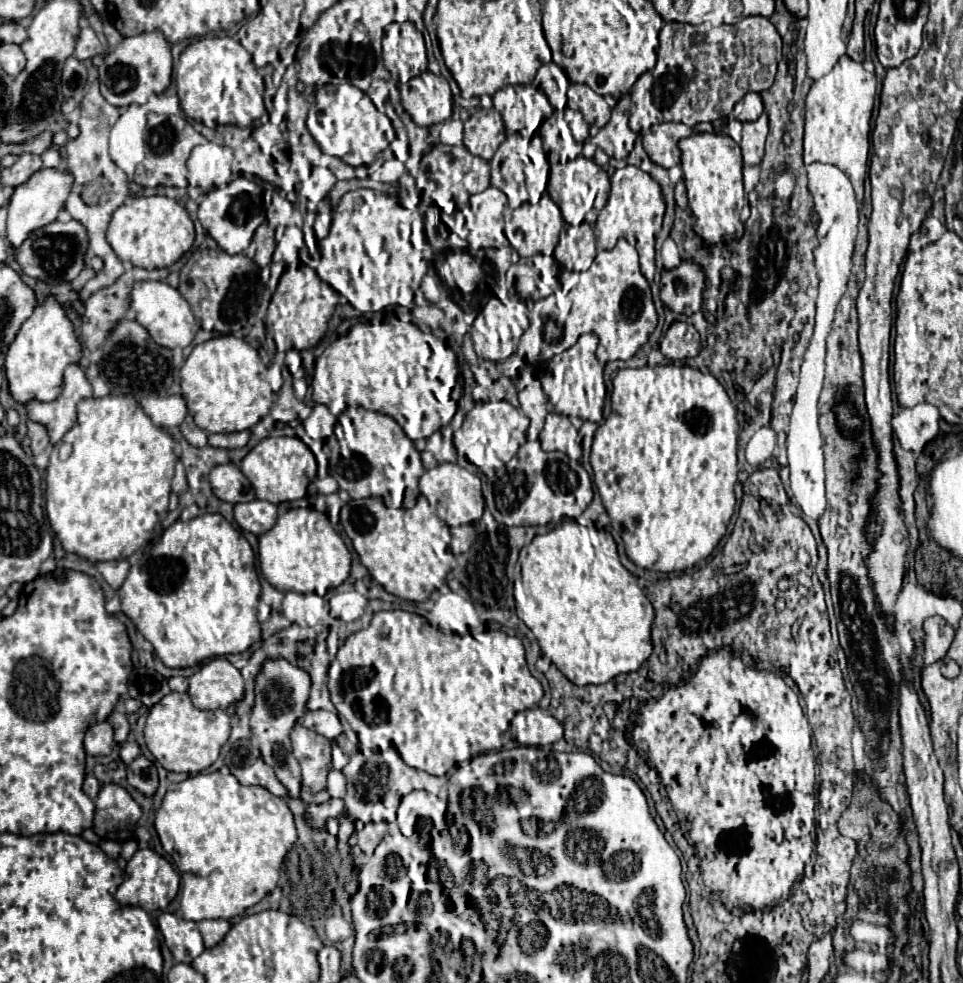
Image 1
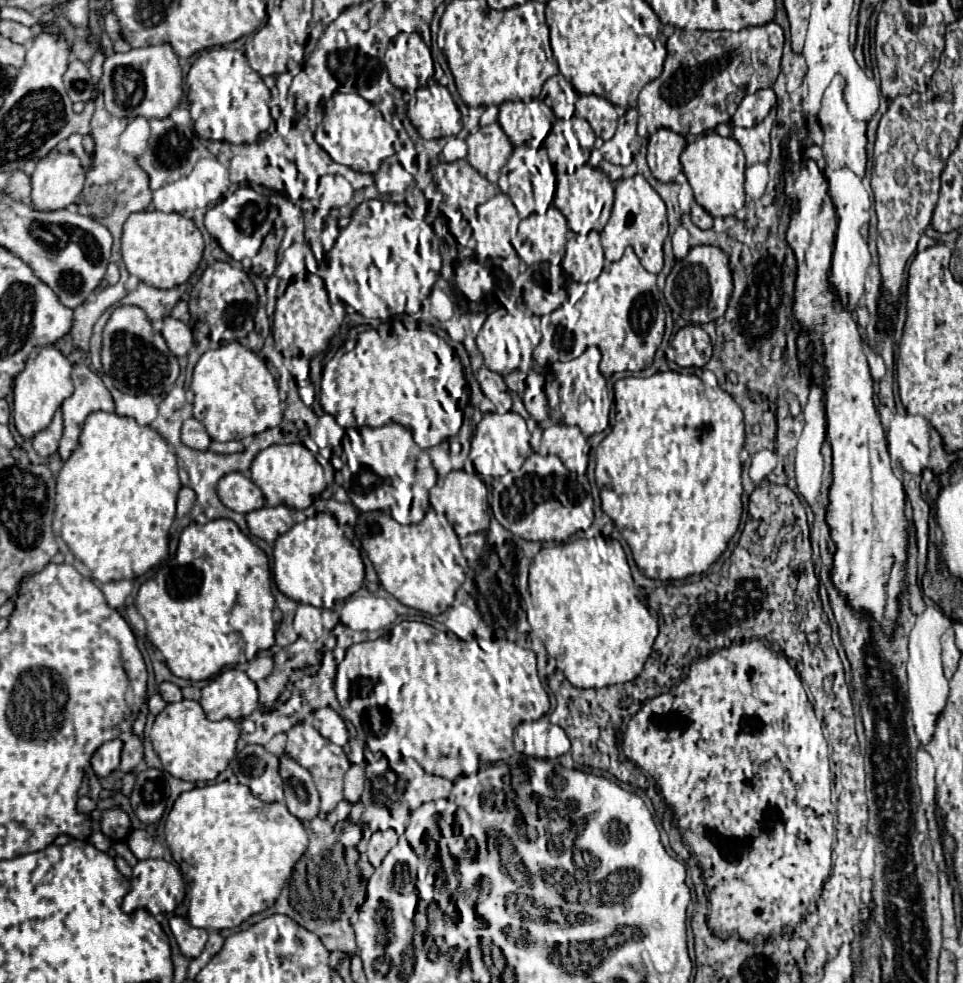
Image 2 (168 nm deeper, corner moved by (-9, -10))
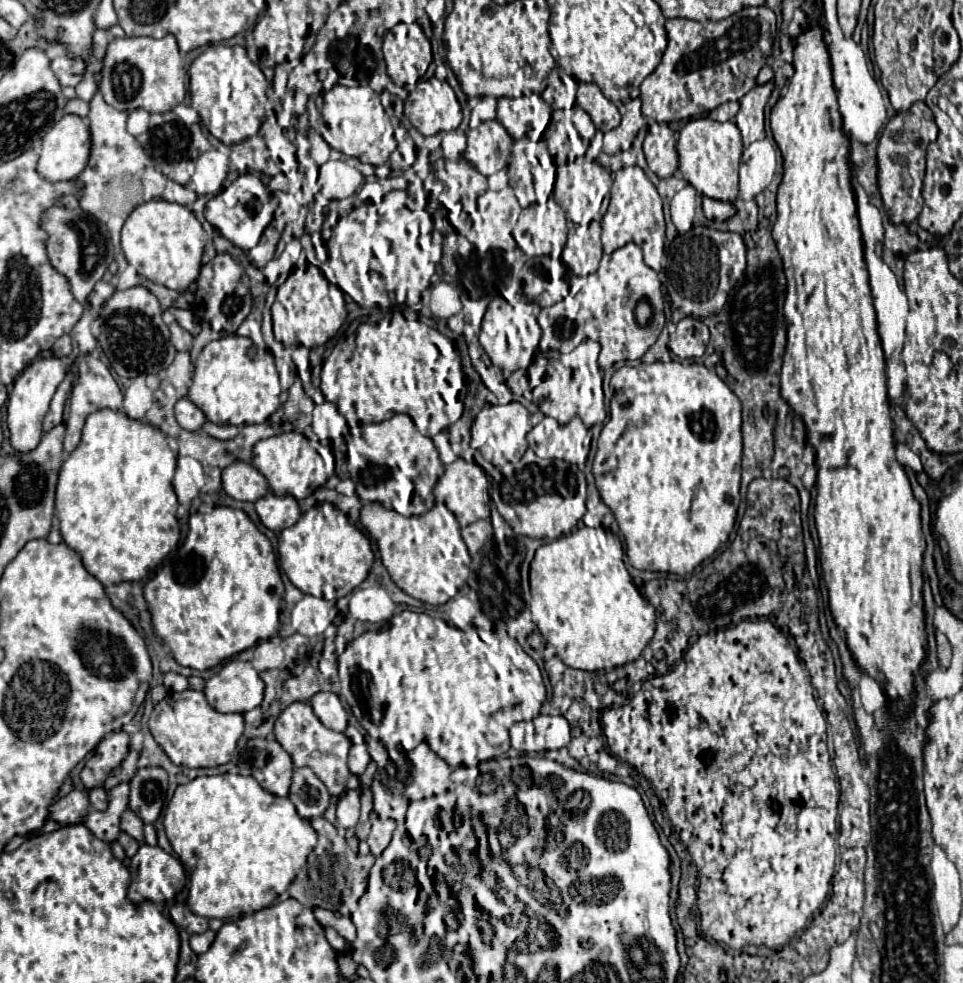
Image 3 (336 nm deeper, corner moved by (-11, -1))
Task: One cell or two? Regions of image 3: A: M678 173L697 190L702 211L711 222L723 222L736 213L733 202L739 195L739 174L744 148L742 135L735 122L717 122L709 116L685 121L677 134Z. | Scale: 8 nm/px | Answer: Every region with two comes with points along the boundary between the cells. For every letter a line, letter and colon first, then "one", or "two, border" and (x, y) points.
A: two, border (700, 197), (703, 195), (732, 202)

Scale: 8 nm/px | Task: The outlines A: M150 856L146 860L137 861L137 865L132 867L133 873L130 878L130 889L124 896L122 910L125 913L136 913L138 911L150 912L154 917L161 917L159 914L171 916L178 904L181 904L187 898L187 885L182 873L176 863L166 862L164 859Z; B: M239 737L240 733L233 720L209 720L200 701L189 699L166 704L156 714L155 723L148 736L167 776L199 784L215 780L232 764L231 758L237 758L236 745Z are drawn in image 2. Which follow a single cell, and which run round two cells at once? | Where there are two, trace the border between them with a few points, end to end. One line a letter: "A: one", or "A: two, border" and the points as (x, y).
A: one
B: one

